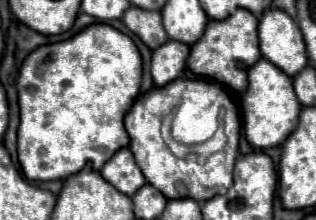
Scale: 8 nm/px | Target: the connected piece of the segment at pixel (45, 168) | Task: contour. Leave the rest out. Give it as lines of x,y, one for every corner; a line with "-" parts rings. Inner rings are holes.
92,24
76,36
30,52
18,76
18,160
28,180
66,180
82,168
98,172
120,148
130,144
124,116
140,96
142,58
136,44
108,24

